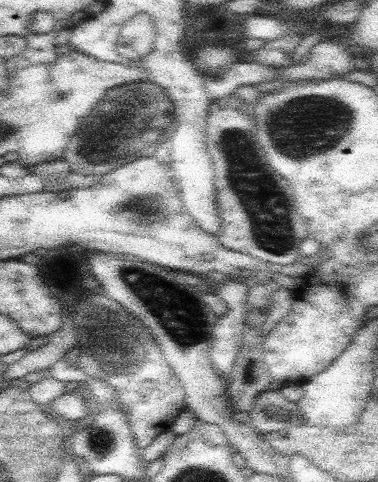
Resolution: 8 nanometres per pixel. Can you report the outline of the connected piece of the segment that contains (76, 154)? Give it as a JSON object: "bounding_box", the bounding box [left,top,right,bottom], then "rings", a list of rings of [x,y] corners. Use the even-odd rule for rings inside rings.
{"bounding_box":[63,80,177,176],"rings":[[[152,80],[122,85],[109,90],[98,108],[85,117],[67,145],[63,159],[66,159],[71,171],[80,176],[106,175],[120,165],[154,155],[160,143],[174,135],[177,125],[174,104],[166,89]]]}

